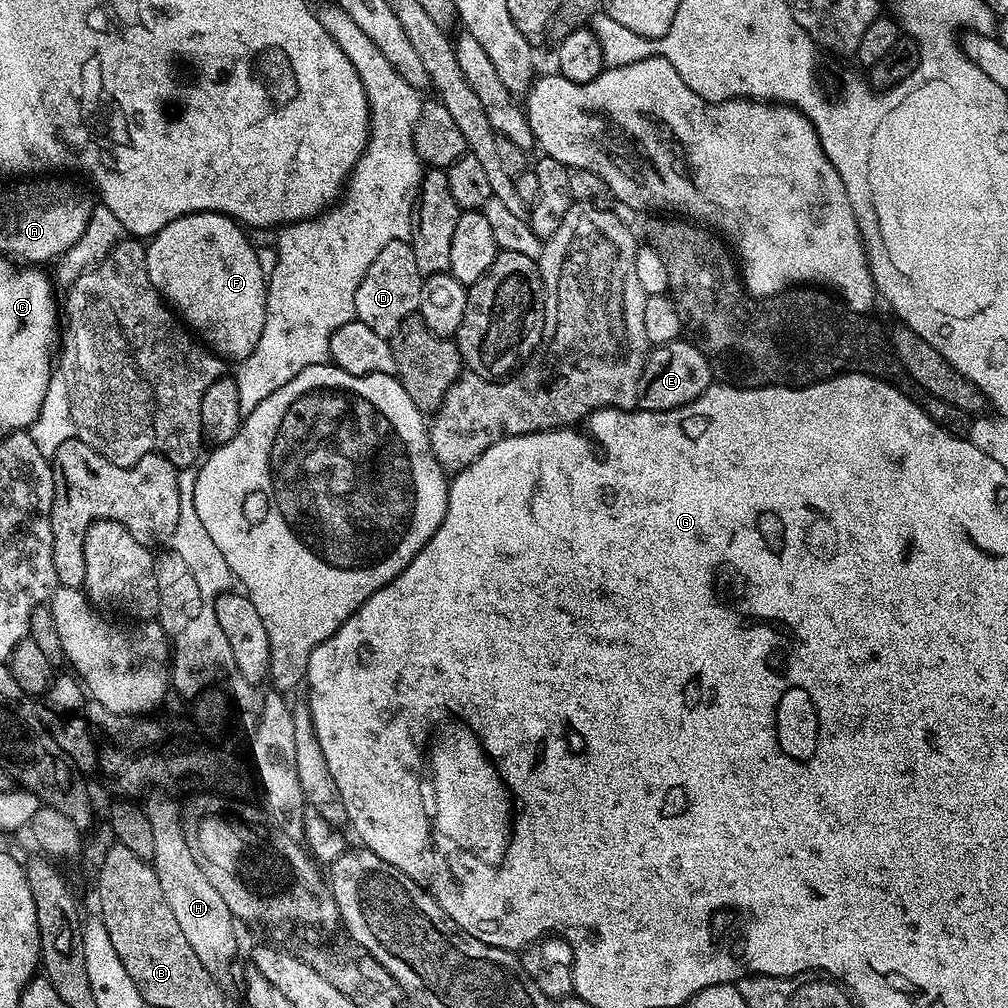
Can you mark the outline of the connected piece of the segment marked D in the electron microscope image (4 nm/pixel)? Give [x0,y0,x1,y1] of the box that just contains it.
[354,242,425,338]

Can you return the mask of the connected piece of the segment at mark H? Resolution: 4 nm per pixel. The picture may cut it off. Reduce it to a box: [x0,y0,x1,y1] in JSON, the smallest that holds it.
[142,796,240,974]

